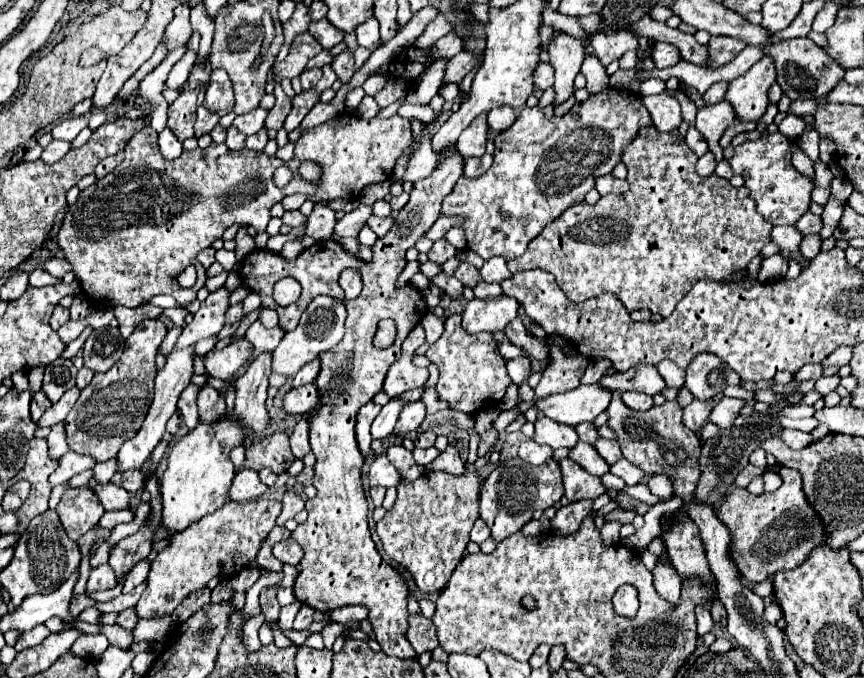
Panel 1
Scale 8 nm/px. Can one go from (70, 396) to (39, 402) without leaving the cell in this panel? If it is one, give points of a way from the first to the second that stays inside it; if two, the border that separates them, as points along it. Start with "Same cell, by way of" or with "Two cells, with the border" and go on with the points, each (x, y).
Two cells, with the border (36, 423), (41, 419), (41, 416), (52, 406), (52, 404)

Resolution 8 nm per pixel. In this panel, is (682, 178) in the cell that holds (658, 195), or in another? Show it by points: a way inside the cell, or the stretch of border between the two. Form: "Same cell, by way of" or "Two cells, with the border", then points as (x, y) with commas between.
Same cell, by way of (665, 184)

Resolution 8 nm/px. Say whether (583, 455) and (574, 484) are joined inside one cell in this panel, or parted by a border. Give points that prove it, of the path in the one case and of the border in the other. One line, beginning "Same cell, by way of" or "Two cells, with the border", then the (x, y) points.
Two cells, with the border (568, 458), (574, 460), (577, 464), (579, 464), (580, 467), (584, 468), (584, 471), (587, 471), (589, 474), (601, 477)

